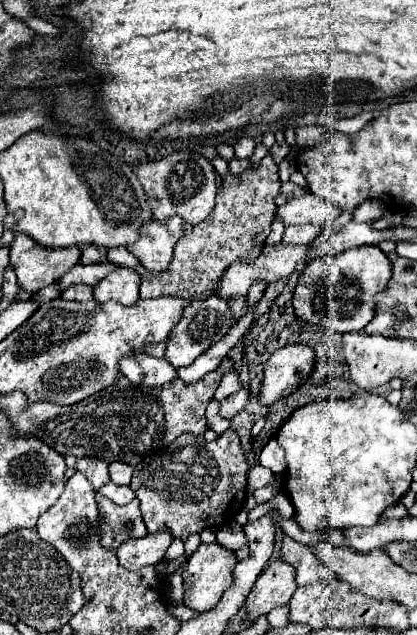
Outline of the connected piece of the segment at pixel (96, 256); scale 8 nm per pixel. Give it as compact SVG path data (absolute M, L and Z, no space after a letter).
M84 247L81 252L80 263L82 265L92 265L92 263L106 261L106 251L98 251L98 247Z

